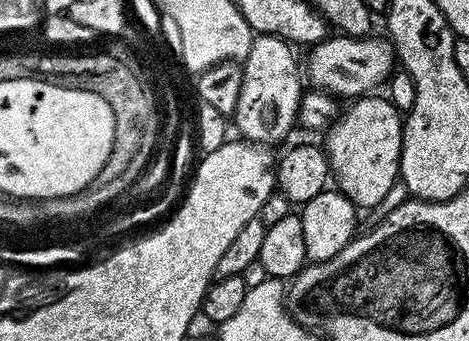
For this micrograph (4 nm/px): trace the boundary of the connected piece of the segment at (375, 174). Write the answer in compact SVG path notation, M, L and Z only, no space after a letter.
M370 94L352 101L349 109L342 111L337 119L329 125L327 135L323 141L325 156L329 160L329 171L332 179L337 180L336 187L358 209L373 208L381 204L389 196L389 191L399 180L401 171L401 130L403 127L402 113L398 112L393 101L381 94Z

